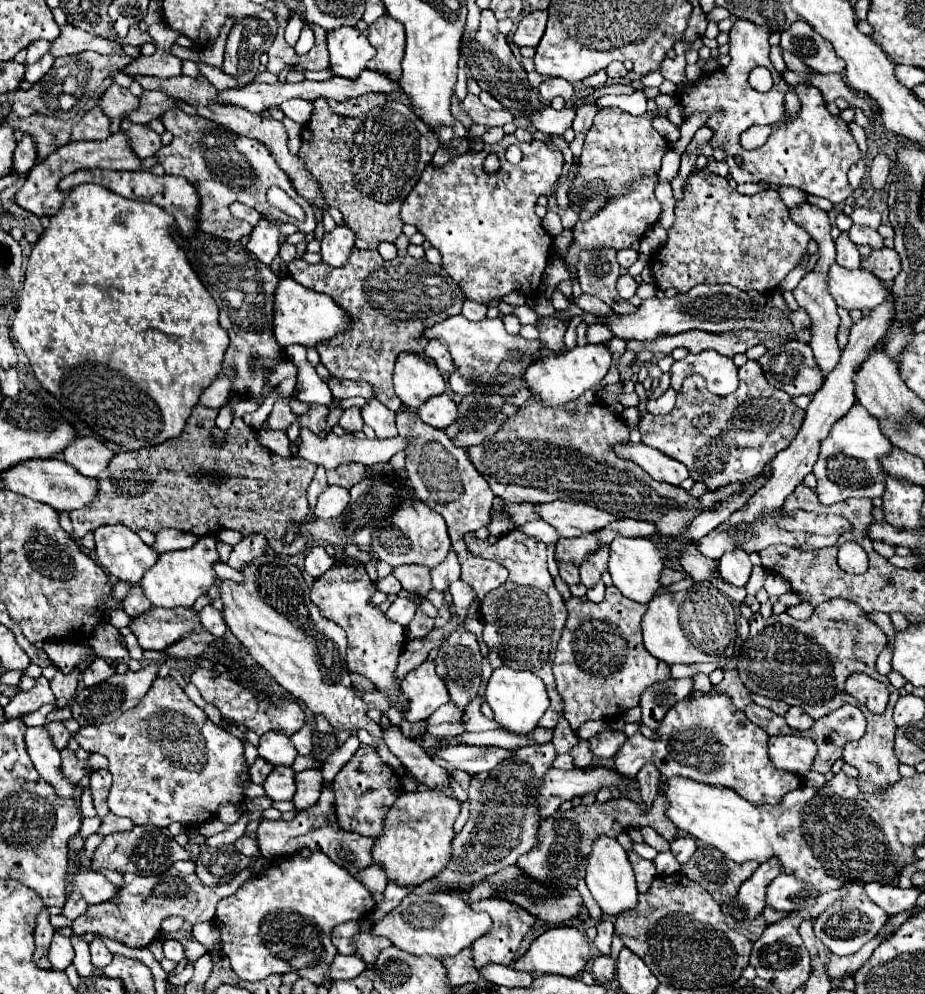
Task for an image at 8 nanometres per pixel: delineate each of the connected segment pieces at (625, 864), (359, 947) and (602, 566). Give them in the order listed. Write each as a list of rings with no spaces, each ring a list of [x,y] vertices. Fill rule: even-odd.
[[[598,836],[598,840],[594,842],[590,854],[588,854],[588,864],[586,864],[586,886],[592,892],[594,900],[600,904],[604,914],[616,916],[624,910],[636,908],[638,904],[638,890],[636,890],[636,880],[634,880],[634,872],[628,860],[626,850],[608,836]]]
[[[358,932],[358,936],[354,936],[354,946],[356,946],[356,954],[362,956],[366,966],[372,966],[374,960],[378,958],[378,954],[390,946],[390,942],[386,938],[378,938],[372,936],[370,932]]]
[[[602,544],[602,548],[598,548],[598,552],[592,552],[582,564],[580,564],[580,582],[586,588],[592,588],[602,572],[608,568],[608,544]]]

